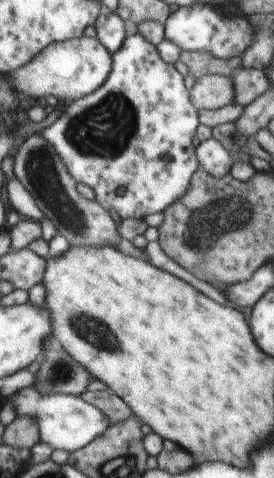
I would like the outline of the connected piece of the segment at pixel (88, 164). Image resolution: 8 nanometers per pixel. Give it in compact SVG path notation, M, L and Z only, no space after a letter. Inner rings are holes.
M136 30L128 33L125 39L119 52L112 54L111 73L105 83L91 94L67 104L57 120L40 134L57 152L69 176L77 185L91 186L95 190L95 200L107 212L117 212L121 218L145 219L146 215L163 213L187 192L191 176L200 169L193 147L200 122L184 77L175 66L164 62L157 47ZM118 188L125 188L125 192L117 194Z

